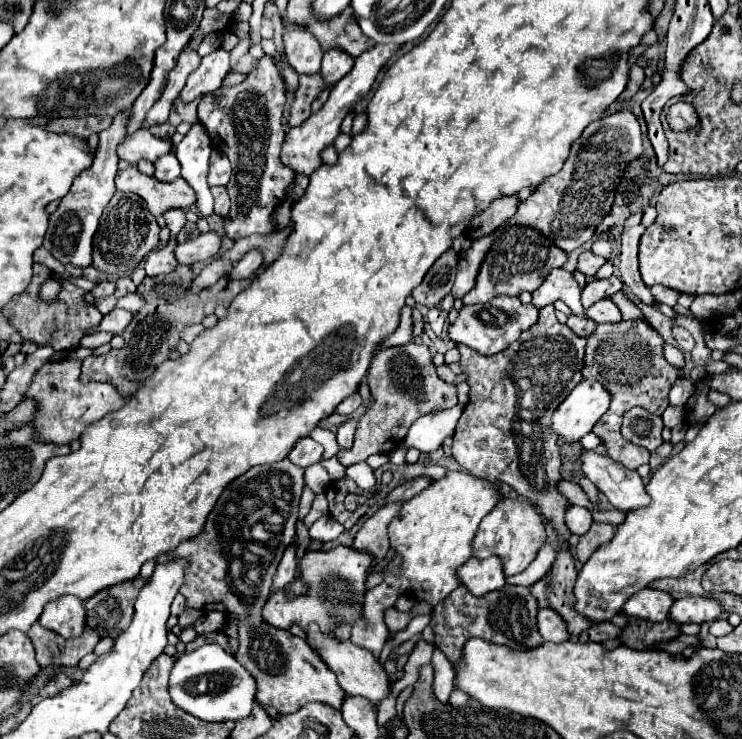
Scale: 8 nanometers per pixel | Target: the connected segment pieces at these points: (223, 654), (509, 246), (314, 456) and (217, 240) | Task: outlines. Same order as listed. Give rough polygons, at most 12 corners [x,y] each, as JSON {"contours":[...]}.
{"contours":[[[207,643],[175,661],[169,693],[203,721],[251,715],[257,681]],[[527,227],[505,231],[465,305],[519,297],[567,255]],[[311,437],[295,443],[289,459],[309,467],[321,459],[323,447]],[[217,231],[179,243],[175,257],[193,265],[213,259],[221,249]]]}

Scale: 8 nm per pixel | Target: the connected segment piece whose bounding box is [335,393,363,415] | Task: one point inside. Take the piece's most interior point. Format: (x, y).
(346, 407)

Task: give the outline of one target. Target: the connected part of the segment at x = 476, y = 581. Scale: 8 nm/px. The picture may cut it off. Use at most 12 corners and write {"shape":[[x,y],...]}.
{"shape":[[499,557],[469,559],[461,583],[473,595],[505,585]]}

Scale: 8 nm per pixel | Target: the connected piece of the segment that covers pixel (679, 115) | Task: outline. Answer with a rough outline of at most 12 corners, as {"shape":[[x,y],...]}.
{"shape":[[677,101],[669,107],[667,123],[675,131],[699,125],[693,103]]}

